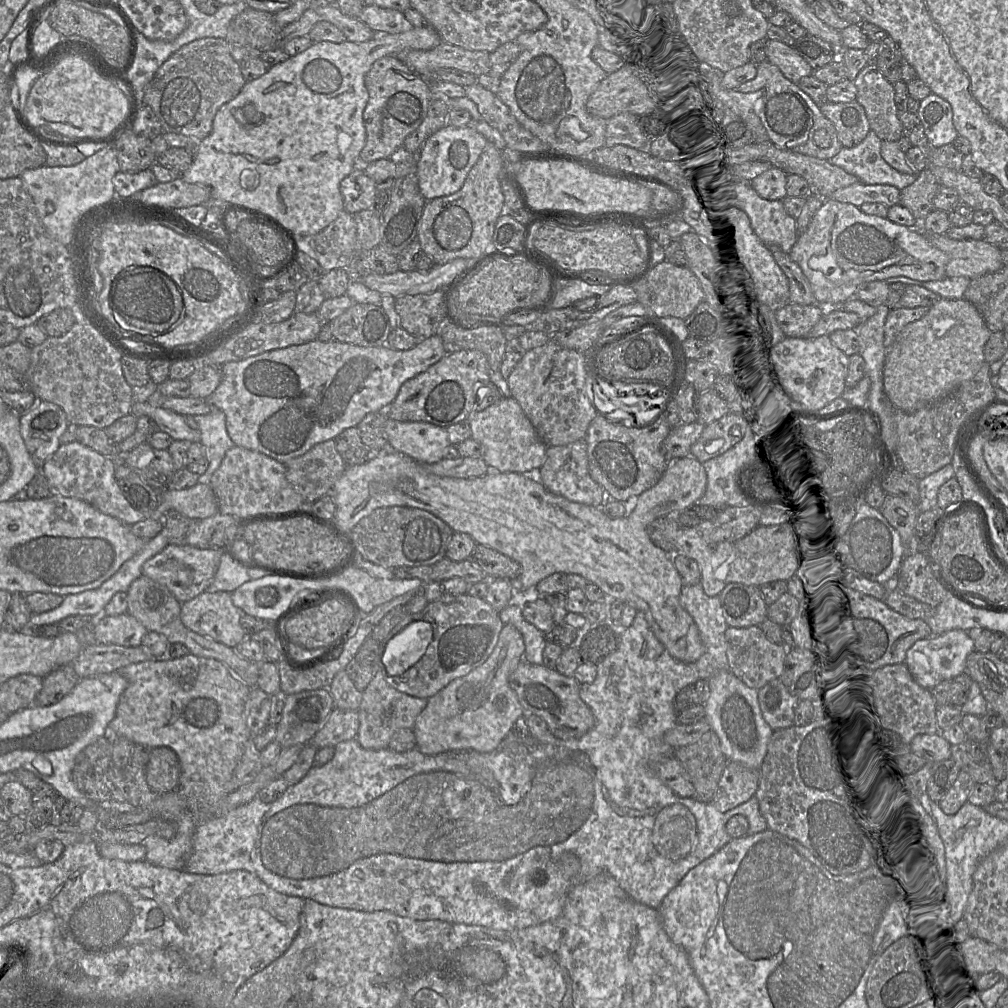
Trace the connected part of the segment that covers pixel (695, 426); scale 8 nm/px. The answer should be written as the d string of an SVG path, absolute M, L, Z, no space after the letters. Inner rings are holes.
M695 421L689 424L681 423L671 428L671 431L662 443L662 453L668 461L690 455L691 446L701 436L705 425Z

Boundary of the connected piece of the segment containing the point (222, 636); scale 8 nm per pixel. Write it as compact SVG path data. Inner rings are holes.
M204 591L180 607L183 624L193 632L231 648L247 637L240 625L244 612L233 604L231 593Z

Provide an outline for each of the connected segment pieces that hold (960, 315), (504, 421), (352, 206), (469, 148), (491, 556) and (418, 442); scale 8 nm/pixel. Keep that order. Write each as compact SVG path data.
M964 298L940 299L922 318L905 325L887 349L884 393L895 408L906 413L946 397L979 371L991 333L972 303Z
M502 397L498 402L485 408L484 410L474 413L474 408L467 418L469 420L471 437L482 446L482 458L488 467L493 467L500 472L525 473L541 468L546 460L547 446L537 434L523 412L519 403L511 397Z
M356 165L340 182L340 192L344 210L351 215L374 208L377 188L375 182L366 175L364 165Z
M473 120L472 125L464 127L446 125L430 136L417 156L418 187L426 201L459 191L487 144L487 139L473 127Z
M476 544L470 559L489 579L503 578L515 581L521 573L521 566L515 560L481 544Z
M385 417L384 430L389 448L405 454L421 464L433 464L444 458L444 451L450 445L446 428L428 422L402 422Z

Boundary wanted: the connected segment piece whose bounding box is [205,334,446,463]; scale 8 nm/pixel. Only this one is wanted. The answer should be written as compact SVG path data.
M438 334L419 339L418 343L409 350L395 350L387 346L362 347L336 340L321 342L317 339L300 345L293 345L282 349L267 351L240 361L230 361L220 366L221 381L215 391L205 400L220 410L226 416L226 429L235 445L263 453L281 463L305 454L318 443L334 440L340 433L350 427L356 427L362 419L372 412L384 412L394 401L401 386L407 380L427 370L446 355L443 342Z

